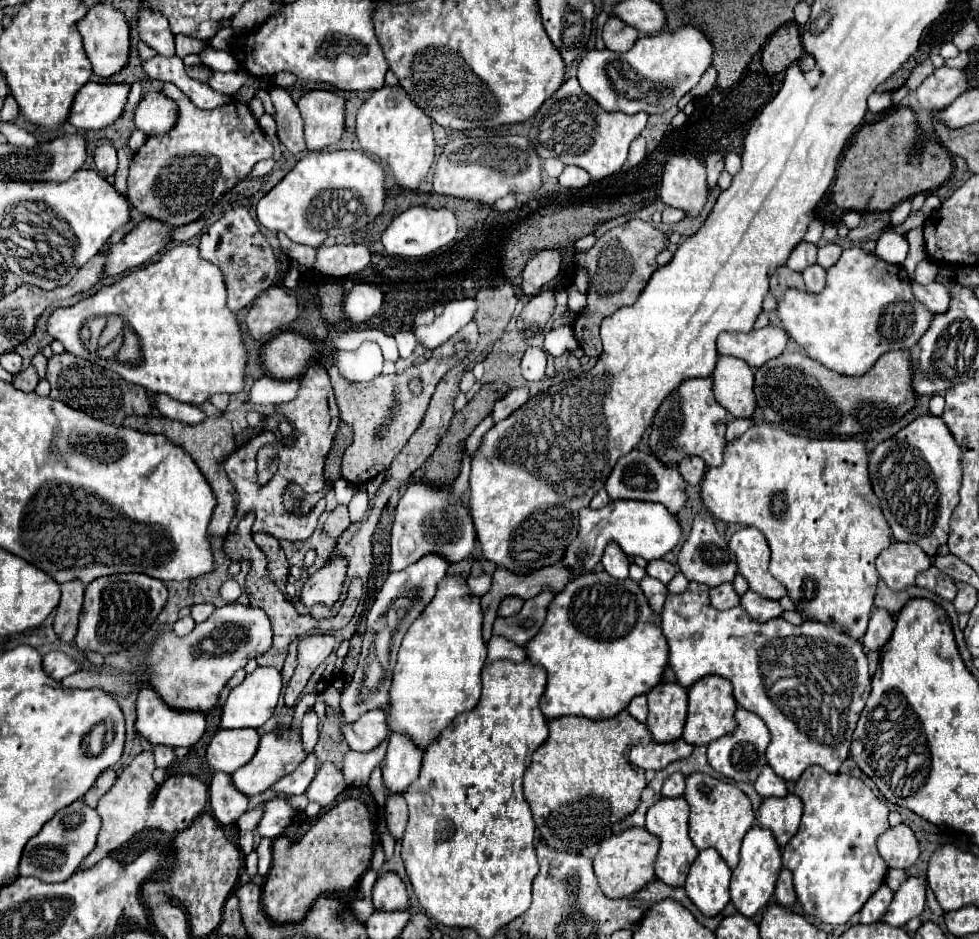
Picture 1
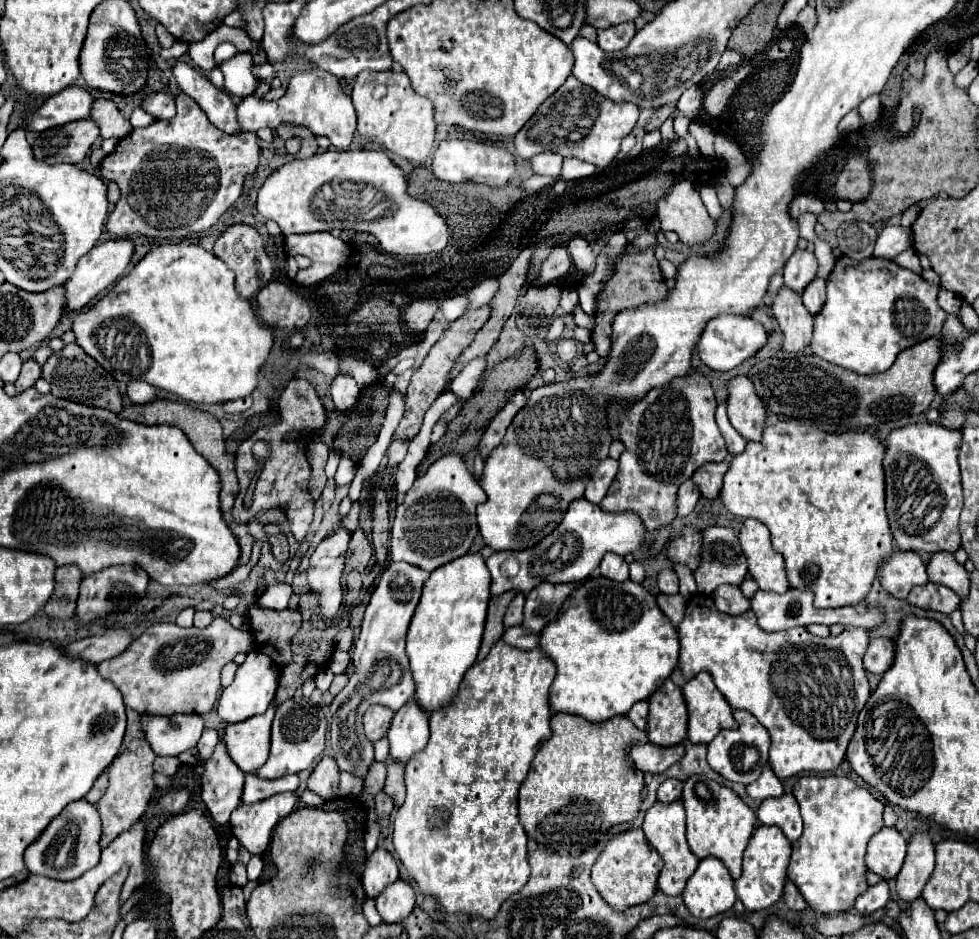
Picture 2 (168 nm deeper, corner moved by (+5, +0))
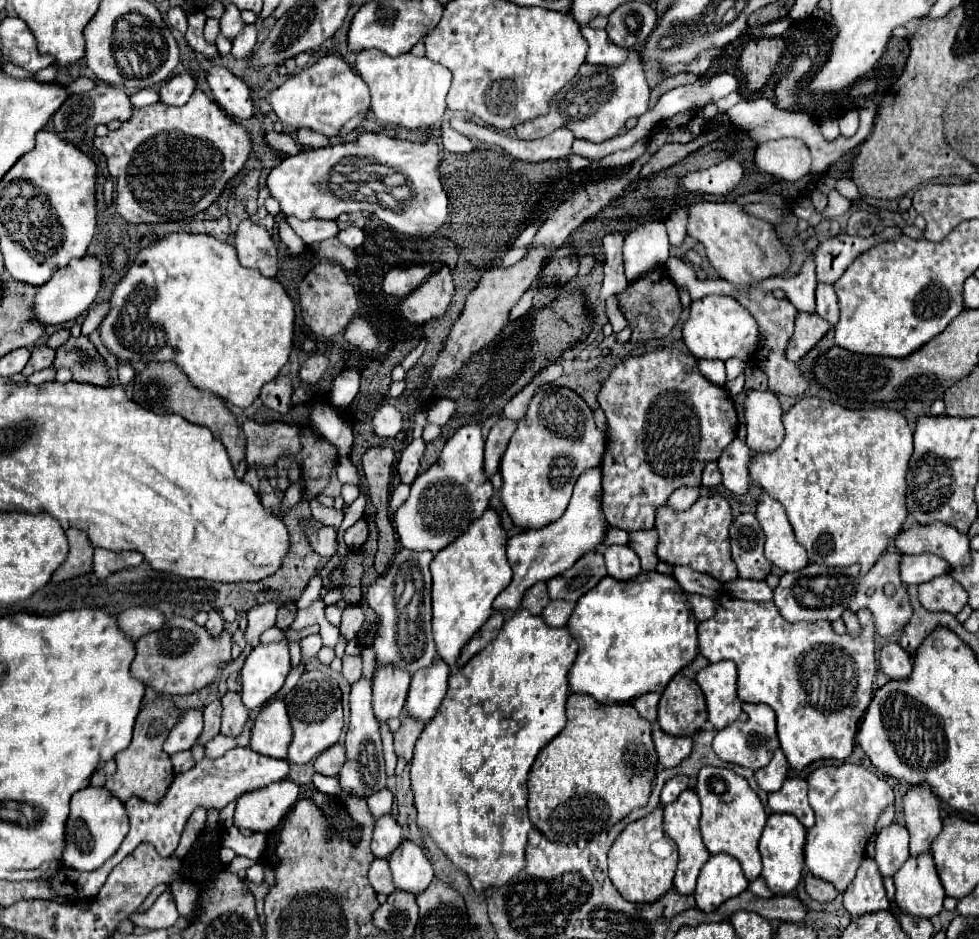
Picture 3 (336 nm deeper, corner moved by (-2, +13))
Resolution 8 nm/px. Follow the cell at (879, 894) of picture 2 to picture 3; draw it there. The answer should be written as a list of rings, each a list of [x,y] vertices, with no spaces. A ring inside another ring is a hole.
[[[863,857],[855,879],[843,893],[843,905],[853,917],[885,911],[891,907],[885,895],[883,877],[877,869],[877,863],[871,857]]]

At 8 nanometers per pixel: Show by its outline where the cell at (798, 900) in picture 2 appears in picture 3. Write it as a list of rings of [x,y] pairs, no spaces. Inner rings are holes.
[[[811,873],[805,875],[805,889],[807,893],[811,895],[811,899],[819,901],[819,903],[827,903],[827,901],[833,901],[839,891],[829,883],[829,881],[823,881],[819,877],[813,877]]]

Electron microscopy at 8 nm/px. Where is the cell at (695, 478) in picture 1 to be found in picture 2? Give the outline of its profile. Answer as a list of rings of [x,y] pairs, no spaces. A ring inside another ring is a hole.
[[[730,460],[704,464],[704,466],[700,466],[700,470],[696,470],[690,476],[690,480],[700,488],[700,492],[702,492],[704,498],[716,498],[718,496],[718,490],[722,486],[722,476],[728,470],[728,462]]]

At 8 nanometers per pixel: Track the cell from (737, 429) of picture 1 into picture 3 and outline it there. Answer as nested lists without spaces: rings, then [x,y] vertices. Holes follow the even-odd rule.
[[[733,357],[733,359],[725,361],[725,367],[727,367],[727,381],[731,381],[731,379],[735,379],[737,375],[741,375],[745,371],[745,361]]]

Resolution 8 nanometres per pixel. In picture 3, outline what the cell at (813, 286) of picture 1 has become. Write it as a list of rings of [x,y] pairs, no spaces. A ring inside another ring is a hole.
[[[827,283],[817,285],[817,315],[823,317],[831,327],[837,325],[839,307],[837,307],[837,297],[835,297],[833,285],[827,285]]]

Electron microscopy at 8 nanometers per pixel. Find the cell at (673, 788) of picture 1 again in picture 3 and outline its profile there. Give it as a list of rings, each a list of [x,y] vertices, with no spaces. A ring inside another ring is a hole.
[[[677,775],[673,779],[669,779],[661,791],[661,805],[669,805],[673,803],[681,791],[687,789],[687,777],[685,775]]]

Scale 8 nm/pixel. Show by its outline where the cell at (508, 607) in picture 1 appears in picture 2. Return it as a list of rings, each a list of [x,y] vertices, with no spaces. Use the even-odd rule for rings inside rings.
[[[516,594],[516,598],[510,602],[506,614],[504,614],[504,626],[518,626],[522,618],[522,608],[524,608],[524,594]]]

